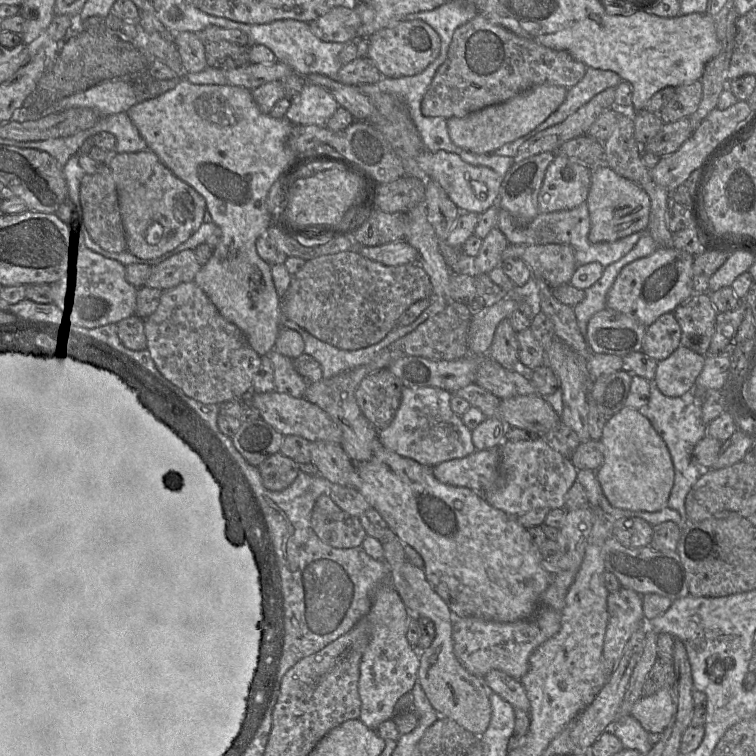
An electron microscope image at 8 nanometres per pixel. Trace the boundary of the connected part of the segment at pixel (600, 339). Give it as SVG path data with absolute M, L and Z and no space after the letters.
M604 308L591 317L584 337L591 353L624 357L641 351L646 327L635 318Z

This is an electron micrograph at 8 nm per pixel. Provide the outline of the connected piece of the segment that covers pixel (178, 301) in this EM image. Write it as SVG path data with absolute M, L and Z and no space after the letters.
M194 280L163 290L157 309L144 320L144 331L146 348L159 371L193 399L220 405L252 392L261 356L251 348L242 331L219 313Z

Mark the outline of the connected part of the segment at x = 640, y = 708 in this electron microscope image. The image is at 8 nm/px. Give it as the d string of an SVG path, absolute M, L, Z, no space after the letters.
M662 688L650 696L642 696L633 705L630 716L650 734L662 734L675 714L672 688Z

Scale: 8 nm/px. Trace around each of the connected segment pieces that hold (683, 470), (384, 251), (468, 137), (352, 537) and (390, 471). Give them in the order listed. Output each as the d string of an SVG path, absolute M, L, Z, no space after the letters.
M654 380L648 381L650 386L649 401L647 405L637 411L649 419L654 429L664 440L671 455L675 477L667 507L680 513L682 522L677 525L683 529L687 521L690 521L685 511L686 496L703 472L698 467L699 465L694 464L691 459L694 446L707 434L707 426L702 421L703 399L689 392L679 397L668 397L661 393Z
M397 240L381 246L361 247L359 253L386 266L417 263L417 250L406 240Z
M539 85L524 91L510 100L483 108L462 118L447 120L452 142L475 154L494 154L502 146L533 131L555 112L565 101L568 88L553 85Z
M328 494L316 499L311 526L318 538L334 548L359 547L367 536L359 518L341 510Z
M378 439L373 457L357 463L357 470L361 479L358 490L370 507L379 512L398 539L422 556L427 581L455 617L509 623L533 615L552 576L542 567L540 549L532 543L528 529L517 521L518 516L510 516L491 506L477 491L440 482L434 476L432 467L387 450Z

